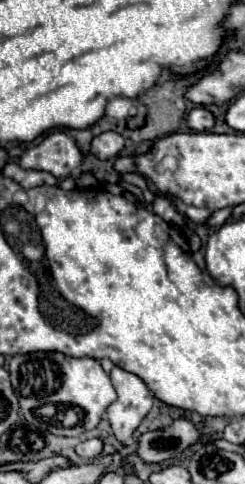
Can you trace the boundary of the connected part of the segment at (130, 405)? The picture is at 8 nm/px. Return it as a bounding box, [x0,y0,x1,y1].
[108,367,154,447]

